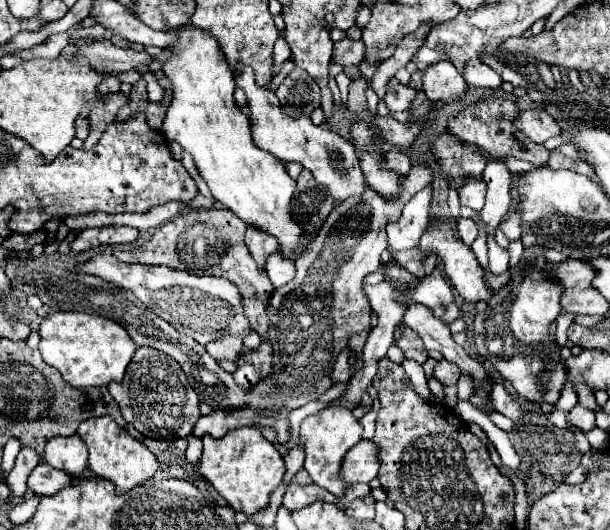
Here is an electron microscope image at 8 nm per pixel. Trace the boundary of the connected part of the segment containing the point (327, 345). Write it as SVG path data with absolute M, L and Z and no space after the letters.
M415 163L411 171L403 175L401 193L395 199L379 199L379 195L375 195L375 191L367 187L363 195L355 195L355 199L345 199L343 203L337 203L333 207L325 223L321 223L313 245L305 251L307 255L297 259L297 275L287 285L275 289L267 303L267 317L269 317L267 339L273 345L271 375L267 375L267 379L261 379L255 387L251 387L251 391L247 391L247 407L239 407L239 411L233 411L233 413L217 409L209 415L203 415L197 421L193 435L223 437L227 431L233 431L239 425L261 425L261 427L275 429L279 441L289 441L289 427L291 427L289 413L309 401L317 401L325 391L331 389L333 385L331 373L333 373L337 355L349 343L349 337L353 333L371 329L371 307L363 293L363 279L369 273L377 271L377 267L381 265L381 253L387 249L385 225L399 219L399 213L403 211L411 195L421 191L431 181L433 181L433 169L425 163Z

